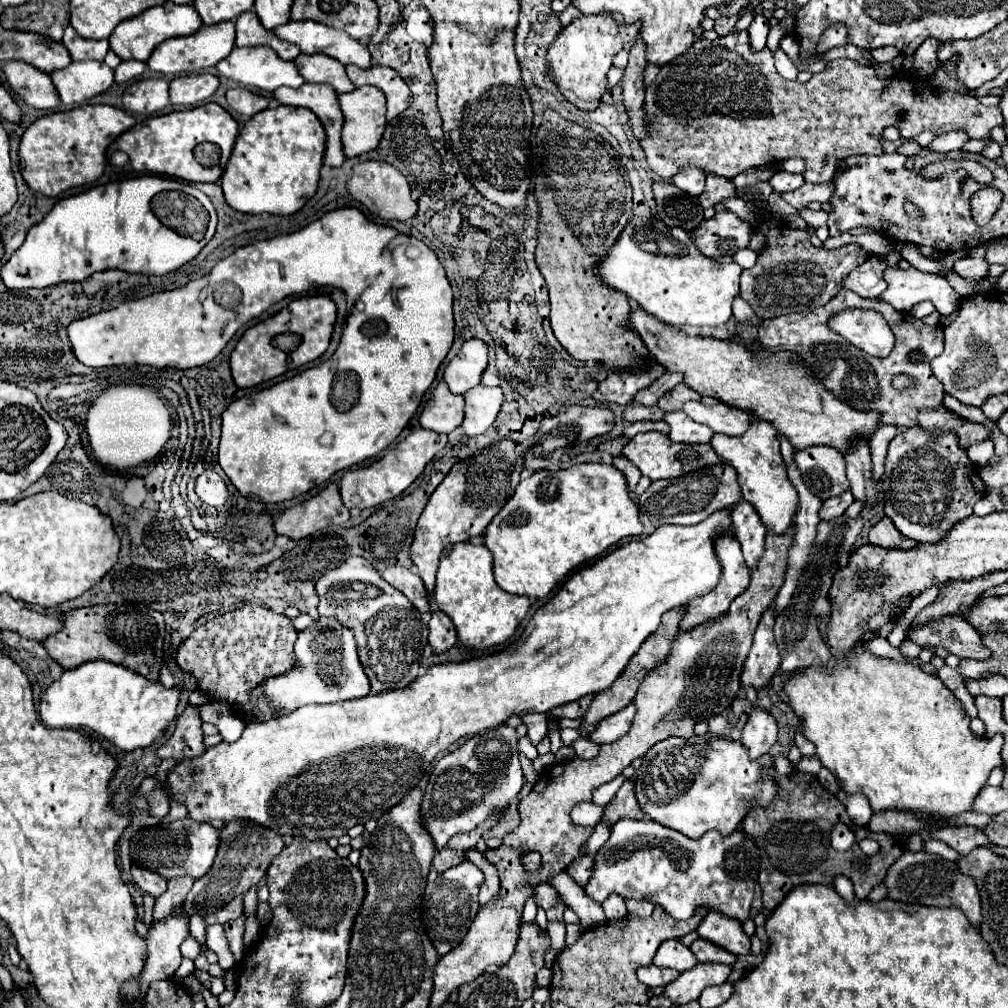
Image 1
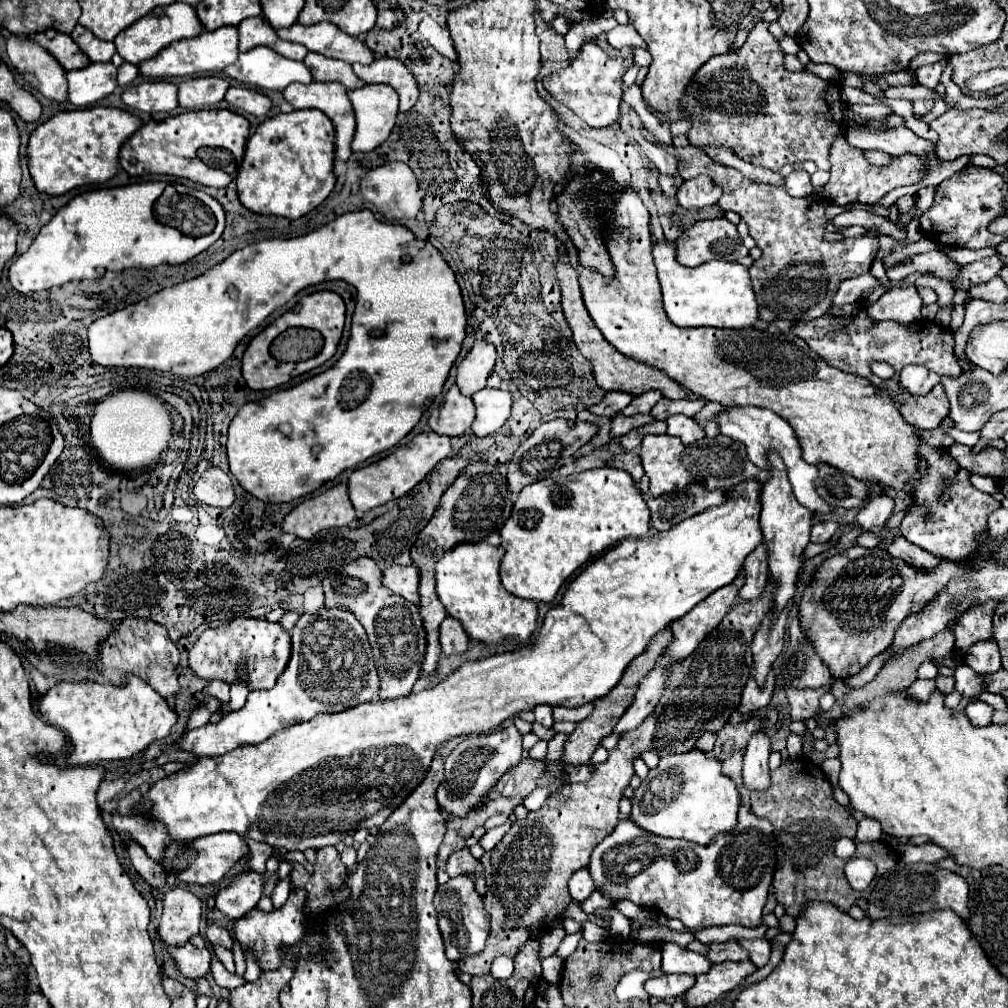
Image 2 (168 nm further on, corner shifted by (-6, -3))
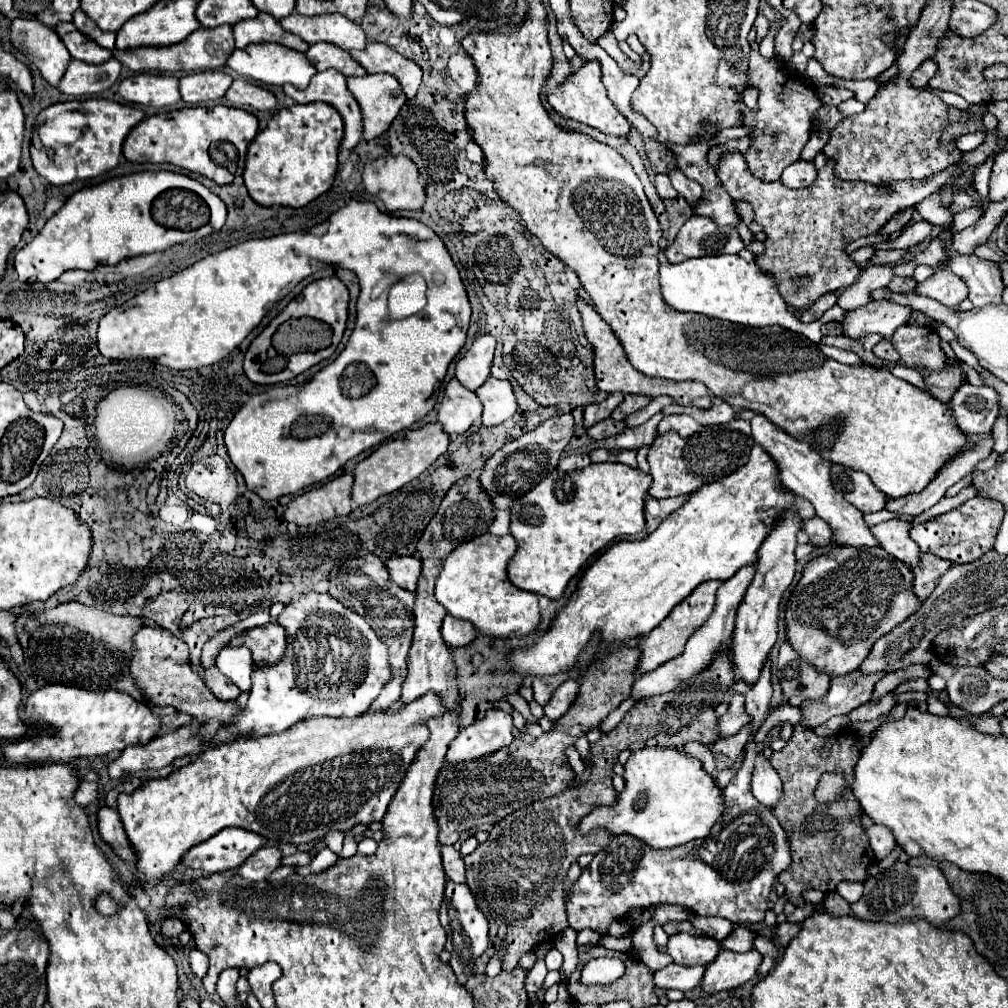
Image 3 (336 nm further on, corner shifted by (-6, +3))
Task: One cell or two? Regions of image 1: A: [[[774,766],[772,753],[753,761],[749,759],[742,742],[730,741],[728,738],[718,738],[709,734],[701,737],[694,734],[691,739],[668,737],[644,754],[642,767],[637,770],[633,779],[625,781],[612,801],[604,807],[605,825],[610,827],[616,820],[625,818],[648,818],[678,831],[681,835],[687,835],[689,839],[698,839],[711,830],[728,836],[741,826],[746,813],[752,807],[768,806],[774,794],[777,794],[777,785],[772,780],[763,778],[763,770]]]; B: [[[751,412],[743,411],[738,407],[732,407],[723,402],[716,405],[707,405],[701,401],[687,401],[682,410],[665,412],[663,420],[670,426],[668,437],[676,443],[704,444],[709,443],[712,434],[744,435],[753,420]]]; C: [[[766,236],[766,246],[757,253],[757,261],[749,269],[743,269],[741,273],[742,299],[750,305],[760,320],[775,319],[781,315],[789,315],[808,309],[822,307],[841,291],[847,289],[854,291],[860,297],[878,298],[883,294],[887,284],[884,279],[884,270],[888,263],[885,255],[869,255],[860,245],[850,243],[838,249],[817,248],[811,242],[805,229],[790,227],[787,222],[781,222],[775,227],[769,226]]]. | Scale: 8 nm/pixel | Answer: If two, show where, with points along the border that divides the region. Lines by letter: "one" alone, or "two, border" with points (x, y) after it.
A: two, border (632, 779), (637, 805), (646, 817)
B: two, border (682, 410), (697, 422), (707, 425), (715, 433)
C: two, border (869, 256), (844, 279), (842, 282), (843, 288)

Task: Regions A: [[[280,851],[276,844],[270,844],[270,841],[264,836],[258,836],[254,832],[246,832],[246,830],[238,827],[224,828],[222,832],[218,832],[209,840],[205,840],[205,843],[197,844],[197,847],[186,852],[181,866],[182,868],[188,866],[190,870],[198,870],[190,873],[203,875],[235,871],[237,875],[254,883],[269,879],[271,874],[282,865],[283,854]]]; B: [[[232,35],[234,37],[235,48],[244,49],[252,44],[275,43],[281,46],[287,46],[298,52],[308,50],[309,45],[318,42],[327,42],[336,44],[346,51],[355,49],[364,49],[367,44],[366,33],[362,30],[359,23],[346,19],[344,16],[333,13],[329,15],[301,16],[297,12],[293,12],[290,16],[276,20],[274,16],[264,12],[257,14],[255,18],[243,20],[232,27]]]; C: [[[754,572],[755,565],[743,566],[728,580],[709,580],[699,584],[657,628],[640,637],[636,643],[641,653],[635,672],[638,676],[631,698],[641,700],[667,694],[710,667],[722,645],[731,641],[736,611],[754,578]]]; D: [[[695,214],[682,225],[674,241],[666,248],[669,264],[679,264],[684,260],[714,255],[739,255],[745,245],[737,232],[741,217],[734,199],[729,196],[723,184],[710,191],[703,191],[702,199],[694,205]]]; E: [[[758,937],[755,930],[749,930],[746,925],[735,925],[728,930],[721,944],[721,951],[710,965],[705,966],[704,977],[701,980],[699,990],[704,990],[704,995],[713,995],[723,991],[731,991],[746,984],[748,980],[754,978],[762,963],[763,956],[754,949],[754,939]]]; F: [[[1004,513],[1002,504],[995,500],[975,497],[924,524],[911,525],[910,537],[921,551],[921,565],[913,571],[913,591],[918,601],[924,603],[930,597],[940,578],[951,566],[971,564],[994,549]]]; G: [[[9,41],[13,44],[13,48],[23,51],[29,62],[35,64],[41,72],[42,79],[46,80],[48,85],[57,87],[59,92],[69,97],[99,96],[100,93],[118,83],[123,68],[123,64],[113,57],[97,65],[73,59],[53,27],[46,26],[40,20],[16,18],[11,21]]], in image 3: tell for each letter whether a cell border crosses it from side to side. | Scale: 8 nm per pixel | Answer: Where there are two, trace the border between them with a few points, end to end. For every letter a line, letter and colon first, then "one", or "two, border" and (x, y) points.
A: two, border (269, 844), (261, 846), (235, 871)
B: two, border (279, 21), (286, 30), (296, 33), (309, 44)
C: two, border (722, 581), (716, 590), (712, 611), (708, 618), (685, 642), (681, 653), (638, 676)
D: two, border (695, 214), (705, 215), (717, 225), (728, 225), (735, 229)
E: two, border (721, 949), (739, 952), (753, 949)
F: two, border (921, 553), (934, 553), (953, 564)
G: two, border (73, 59), (67, 65), (65, 72), (57, 82), (57, 86)

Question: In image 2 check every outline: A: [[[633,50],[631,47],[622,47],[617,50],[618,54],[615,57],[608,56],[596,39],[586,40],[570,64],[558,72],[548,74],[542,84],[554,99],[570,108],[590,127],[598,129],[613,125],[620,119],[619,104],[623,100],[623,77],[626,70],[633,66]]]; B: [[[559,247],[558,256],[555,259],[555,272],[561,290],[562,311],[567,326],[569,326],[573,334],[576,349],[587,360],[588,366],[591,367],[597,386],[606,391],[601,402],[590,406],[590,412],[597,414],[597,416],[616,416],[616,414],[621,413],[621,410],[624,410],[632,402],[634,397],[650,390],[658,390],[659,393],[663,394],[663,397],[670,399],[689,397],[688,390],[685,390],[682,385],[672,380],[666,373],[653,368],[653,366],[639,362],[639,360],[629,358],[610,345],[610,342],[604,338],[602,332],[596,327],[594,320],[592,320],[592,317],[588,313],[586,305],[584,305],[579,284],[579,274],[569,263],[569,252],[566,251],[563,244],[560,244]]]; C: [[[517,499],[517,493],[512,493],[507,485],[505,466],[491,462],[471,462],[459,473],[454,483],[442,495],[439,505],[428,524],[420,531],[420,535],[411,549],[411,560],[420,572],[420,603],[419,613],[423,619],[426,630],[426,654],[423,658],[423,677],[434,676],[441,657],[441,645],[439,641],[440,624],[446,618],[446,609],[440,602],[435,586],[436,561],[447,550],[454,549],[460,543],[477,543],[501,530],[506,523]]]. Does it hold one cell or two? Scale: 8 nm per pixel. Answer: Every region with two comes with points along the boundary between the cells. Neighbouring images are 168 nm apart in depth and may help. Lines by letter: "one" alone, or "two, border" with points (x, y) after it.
A: one
B: two, border (606, 391), (618, 390), (635, 396)
C: one

